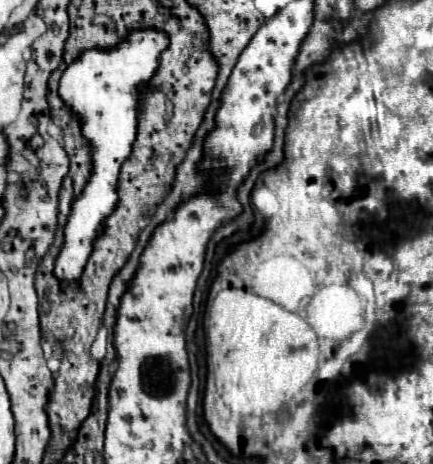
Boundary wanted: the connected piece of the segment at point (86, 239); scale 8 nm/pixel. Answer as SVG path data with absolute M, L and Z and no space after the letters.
M152 27L134 29L134 31L128 33L128 37L124 41L120 41L112 49L86 49L86 51L82 51L82 55L66 67L66 71L60 79L58 95L62 97L66 107L72 111L72 115L80 117L80 131L82 131L82 137L88 141L90 155L92 155L90 179L84 185L82 193L78 197L74 197L74 201L72 201L68 223L64 227L64 247L60 249L60 253L56 257L56 263L54 263L54 277L60 281L60 287L80 283L82 271L88 263L88 257L92 255L94 241L104 233L106 217L110 217L112 211L118 207L120 167L130 157L134 141L136 141L136 133L138 133L138 109L140 109L140 103L144 99L140 89L146 87L150 83L150 79L154 77L154 73L158 71L160 55L162 55L162 51L168 49L168 43L170 41L168 41L166 31L158 31L158 29L152 29Z

